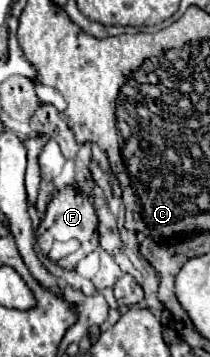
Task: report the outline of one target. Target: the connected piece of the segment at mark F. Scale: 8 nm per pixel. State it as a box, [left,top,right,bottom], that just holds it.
[36,188,98,270]

